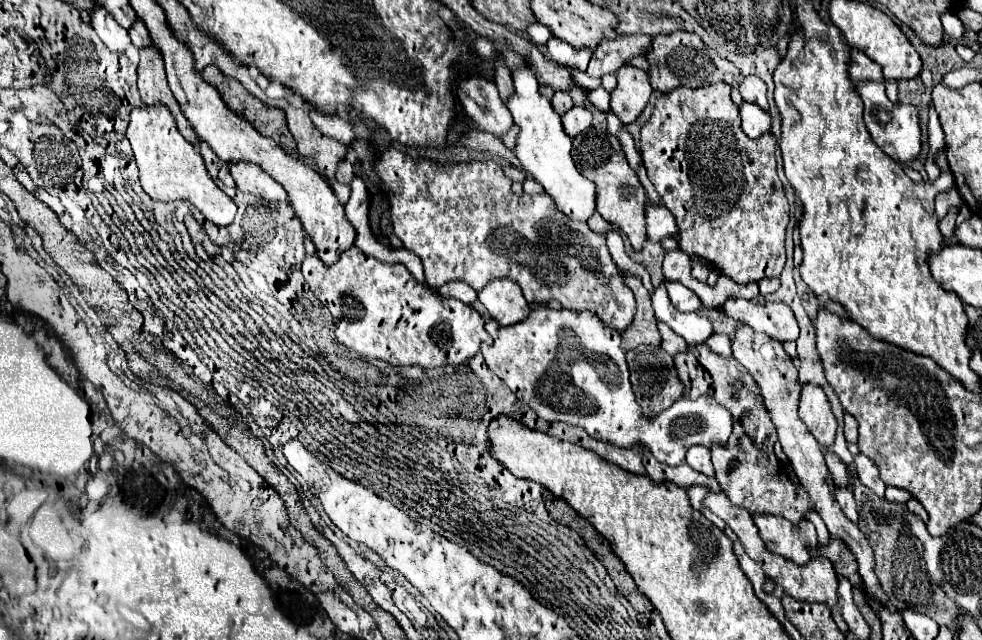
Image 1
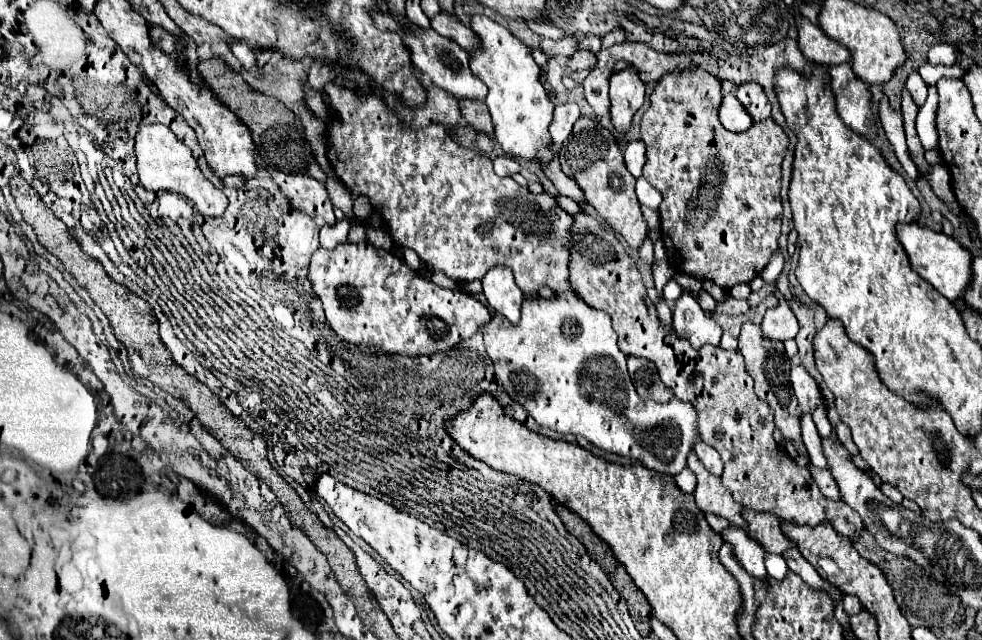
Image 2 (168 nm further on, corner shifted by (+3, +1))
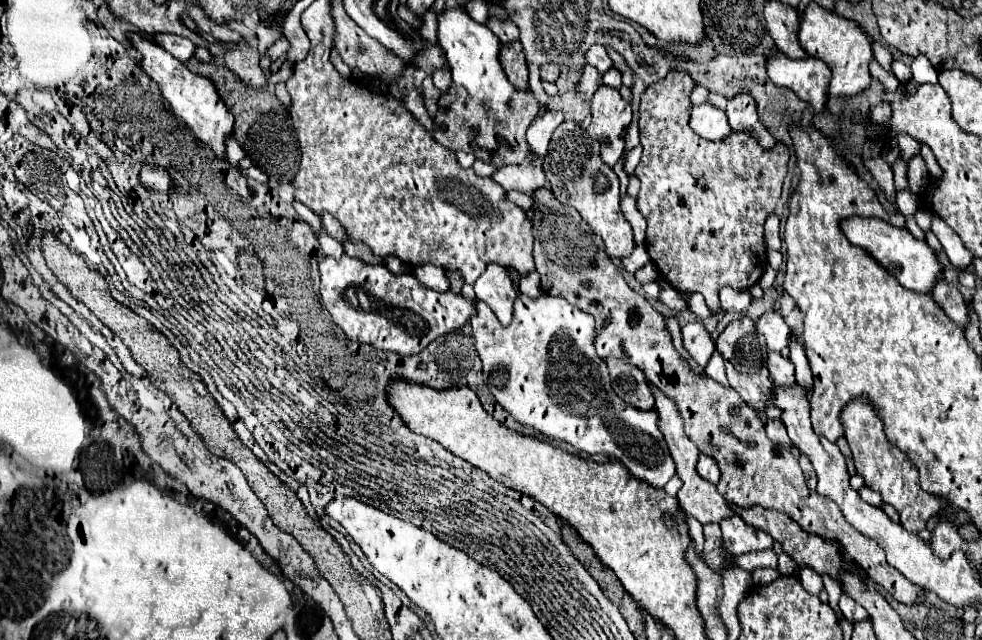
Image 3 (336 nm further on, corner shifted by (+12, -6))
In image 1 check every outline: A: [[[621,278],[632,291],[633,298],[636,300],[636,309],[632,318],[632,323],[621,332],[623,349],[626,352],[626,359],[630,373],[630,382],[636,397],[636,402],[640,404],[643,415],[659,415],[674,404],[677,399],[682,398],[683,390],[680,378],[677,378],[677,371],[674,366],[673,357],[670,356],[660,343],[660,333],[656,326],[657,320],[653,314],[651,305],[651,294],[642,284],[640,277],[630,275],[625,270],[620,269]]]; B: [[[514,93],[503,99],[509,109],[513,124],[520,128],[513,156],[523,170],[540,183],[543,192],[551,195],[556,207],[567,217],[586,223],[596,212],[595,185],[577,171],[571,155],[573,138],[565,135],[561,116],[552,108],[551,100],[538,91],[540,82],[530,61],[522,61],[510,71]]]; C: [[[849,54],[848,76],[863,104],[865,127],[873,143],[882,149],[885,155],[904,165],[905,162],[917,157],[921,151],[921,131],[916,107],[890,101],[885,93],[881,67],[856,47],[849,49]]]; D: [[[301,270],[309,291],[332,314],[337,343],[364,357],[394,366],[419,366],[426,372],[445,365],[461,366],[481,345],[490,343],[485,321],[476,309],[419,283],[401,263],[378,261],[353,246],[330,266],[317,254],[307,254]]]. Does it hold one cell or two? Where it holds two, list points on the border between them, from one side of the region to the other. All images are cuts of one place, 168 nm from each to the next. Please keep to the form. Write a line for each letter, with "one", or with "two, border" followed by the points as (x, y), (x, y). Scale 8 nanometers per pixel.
A: two, border (658, 346), (640, 343), (627, 352)
B: one
C: two, border (853, 82), (874, 80), (884, 83)
D: one

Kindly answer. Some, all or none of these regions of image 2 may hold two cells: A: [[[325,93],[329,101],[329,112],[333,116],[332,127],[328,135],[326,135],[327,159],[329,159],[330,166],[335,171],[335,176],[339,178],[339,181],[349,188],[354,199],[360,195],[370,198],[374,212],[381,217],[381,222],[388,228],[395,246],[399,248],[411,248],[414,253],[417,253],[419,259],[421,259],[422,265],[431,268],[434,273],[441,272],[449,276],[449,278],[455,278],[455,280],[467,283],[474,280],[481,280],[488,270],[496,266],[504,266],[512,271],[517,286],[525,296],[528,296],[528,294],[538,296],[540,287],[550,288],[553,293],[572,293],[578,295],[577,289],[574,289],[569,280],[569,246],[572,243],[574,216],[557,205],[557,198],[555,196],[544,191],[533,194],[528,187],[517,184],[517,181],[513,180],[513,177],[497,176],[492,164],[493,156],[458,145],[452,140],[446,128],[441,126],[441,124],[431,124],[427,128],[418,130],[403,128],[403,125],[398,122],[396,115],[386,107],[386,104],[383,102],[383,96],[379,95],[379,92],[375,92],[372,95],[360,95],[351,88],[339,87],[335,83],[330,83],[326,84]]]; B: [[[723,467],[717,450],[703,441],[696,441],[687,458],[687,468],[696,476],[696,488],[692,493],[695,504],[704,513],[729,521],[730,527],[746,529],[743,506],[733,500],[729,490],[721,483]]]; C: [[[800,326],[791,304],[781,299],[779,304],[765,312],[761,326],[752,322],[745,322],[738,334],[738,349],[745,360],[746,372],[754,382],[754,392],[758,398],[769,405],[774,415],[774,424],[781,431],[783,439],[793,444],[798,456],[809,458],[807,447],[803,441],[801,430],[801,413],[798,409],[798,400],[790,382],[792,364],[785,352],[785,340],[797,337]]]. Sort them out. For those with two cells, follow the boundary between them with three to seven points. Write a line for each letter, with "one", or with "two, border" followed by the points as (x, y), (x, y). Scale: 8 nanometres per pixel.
A: one
B: two, border (691, 451), (711, 473), (719, 477)
C: two, border (760, 326), (760, 330), (766, 337), (778, 339), (782, 343)

